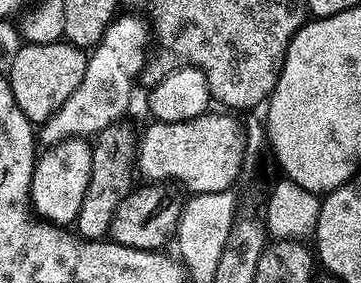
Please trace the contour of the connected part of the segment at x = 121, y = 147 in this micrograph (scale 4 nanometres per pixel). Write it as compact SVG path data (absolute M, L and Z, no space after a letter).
M120 121L99 132L97 142L91 148L93 173L89 177L89 189L85 189L85 201L81 201L81 213L73 227L84 239L106 240L111 233L117 205L121 205L121 201L125 201L133 190L131 174L134 176L137 171L137 131L135 135L127 121Z

